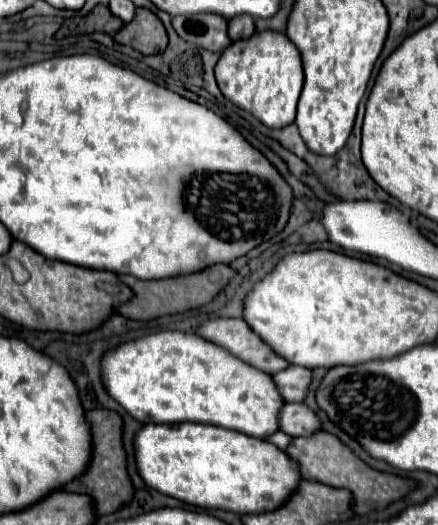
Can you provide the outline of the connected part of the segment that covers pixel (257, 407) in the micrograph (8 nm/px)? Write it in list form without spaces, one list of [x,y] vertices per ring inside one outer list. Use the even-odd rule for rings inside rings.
[[[177,330],[153,332],[107,350],[101,358],[101,384],[105,392],[141,424],[205,422],[245,432],[255,438],[265,438],[277,430],[277,412],[283,404],[283,398],[277,396],[277,388],[269,374],[259,372],[257,368],[249,368],[249,364],[237,360],[233,354],[225,352],[225,348],[211,344],[201,336]]]

